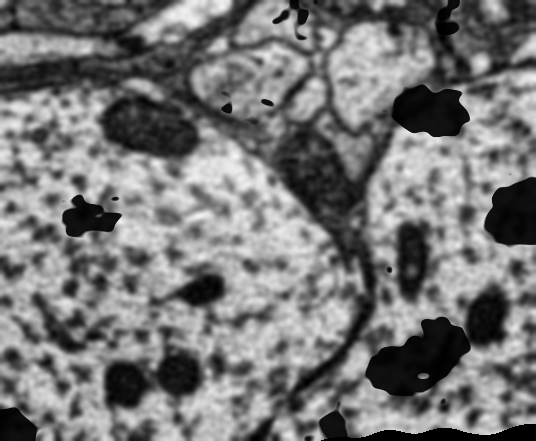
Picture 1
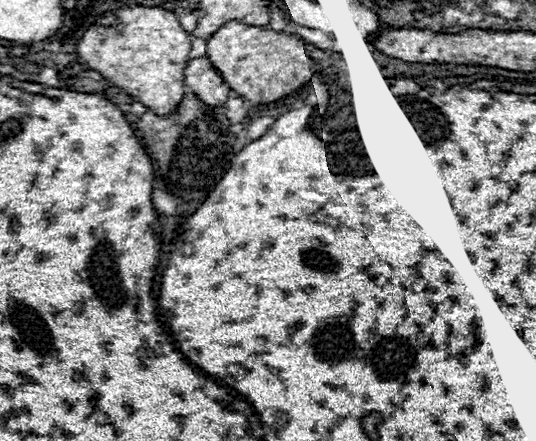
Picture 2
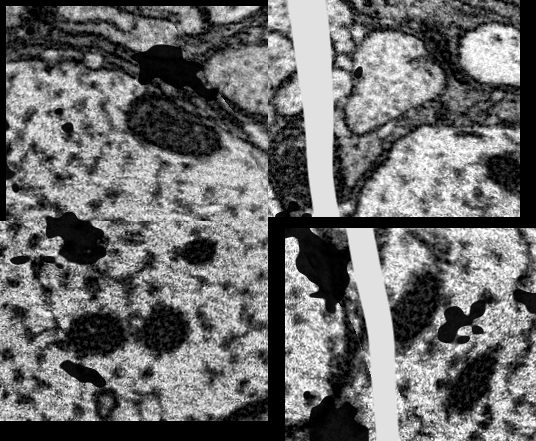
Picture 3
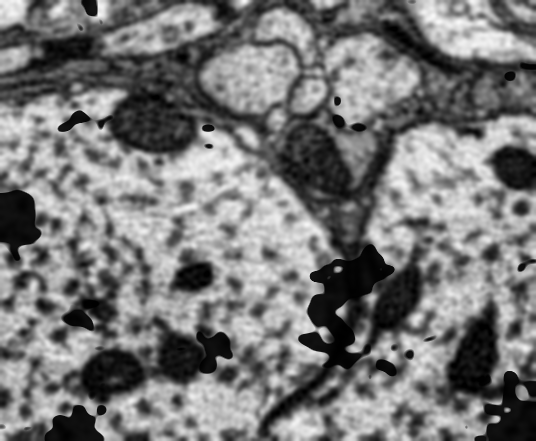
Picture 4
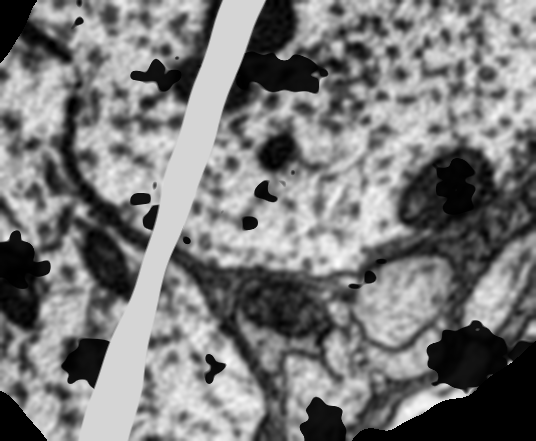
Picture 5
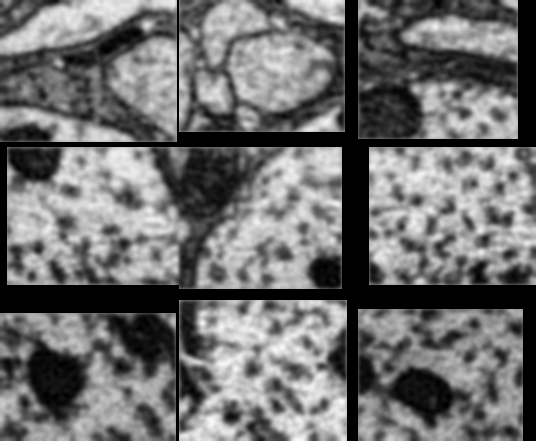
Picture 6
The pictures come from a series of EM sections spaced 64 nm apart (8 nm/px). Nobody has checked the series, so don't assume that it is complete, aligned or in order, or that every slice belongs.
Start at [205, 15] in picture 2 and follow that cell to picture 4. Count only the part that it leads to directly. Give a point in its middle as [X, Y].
[281, 25]

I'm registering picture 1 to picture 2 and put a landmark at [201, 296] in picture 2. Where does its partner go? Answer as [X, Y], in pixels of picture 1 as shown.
[316, 315]

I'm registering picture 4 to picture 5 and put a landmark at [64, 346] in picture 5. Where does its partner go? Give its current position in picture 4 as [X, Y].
[482, 276]

